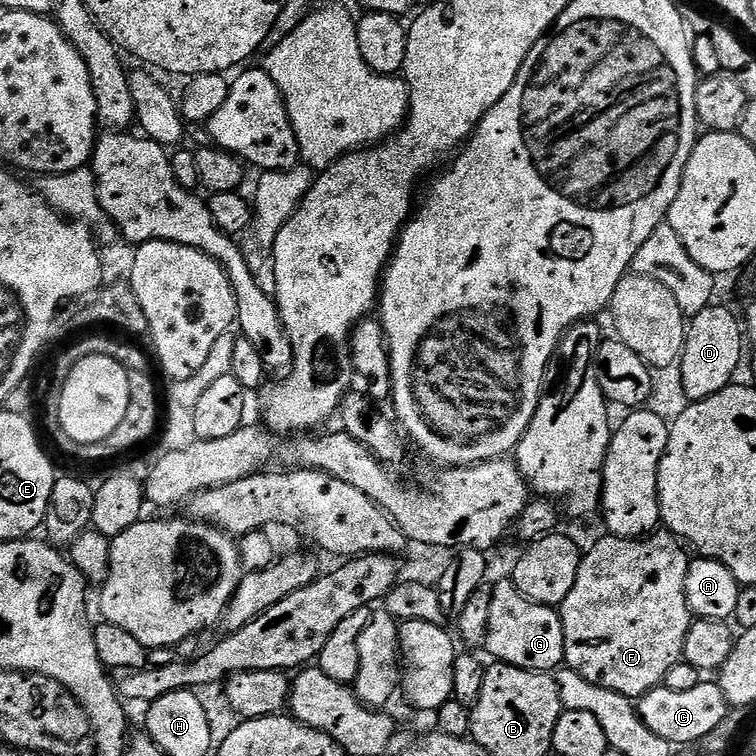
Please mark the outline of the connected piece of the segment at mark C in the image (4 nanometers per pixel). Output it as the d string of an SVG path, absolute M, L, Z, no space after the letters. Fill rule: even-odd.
M701 682L698 686L694 686L694 690L678 690L677 692L663 686L654 688L639 697L638 707L642 722L646 722L646 726L650 726L654 734L666 738L666 742L670 742L673 746L699 745L700 741L706 738L706 734L710 734L710 730L714 730L714 726L718 726L718 722L726 718L730 710L726 694L722 694L720 685L716 682L712 684Z

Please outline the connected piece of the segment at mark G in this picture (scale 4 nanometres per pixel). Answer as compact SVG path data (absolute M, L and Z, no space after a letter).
M508 578L498 581L497 584L493 583L491 590L490 622L482 645L483 651L488 651L493 656L491 659L501 664L518 666L522 670L530 670L531 672L555 673L564 664L564 631L559 611L547 604L539 604L526 599Z

